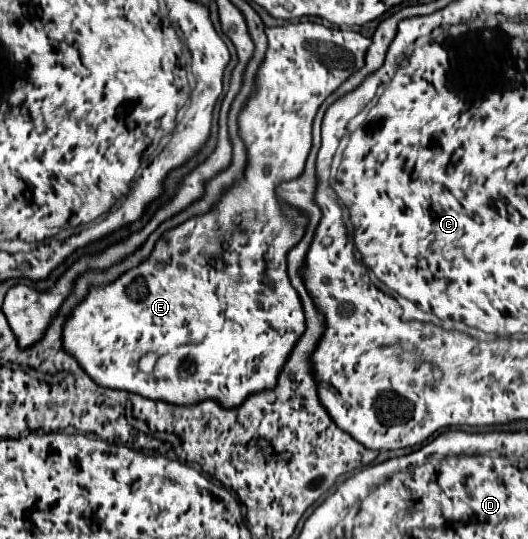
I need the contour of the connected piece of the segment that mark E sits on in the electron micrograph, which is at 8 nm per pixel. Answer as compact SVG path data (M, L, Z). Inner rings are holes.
M313 21L269 27L265 35L267 53L255 75L255 91L237 117L239 137L247 149L243 179L235 181L235 185L223 193L219 205L207 215L191 217L179 227L165 231L151 255L137 267L125 271L109 285L91 287L87 297L73 307L63 325L63 349L77 359L79 367L99 387L129 391L171 405L197 405L213 399L225 409L233 409L243 405L253 393L275 389L285 361L305 333L305 311L287 277L287 253L303 237L309 217L293 205L283 203L275 189L283 181L297 179L303 173L311 151L311 123L317 109L341 83L365 65L371 39L351 29L325 27ZM231 227L237 227L235 233L227 239L219 239L219 235ZM215 251L225 255L225 265L223 261L211 263L205 257L205 253ZM149 351L157 351L161 357L153 373L141 373L137 363L141 355Z

